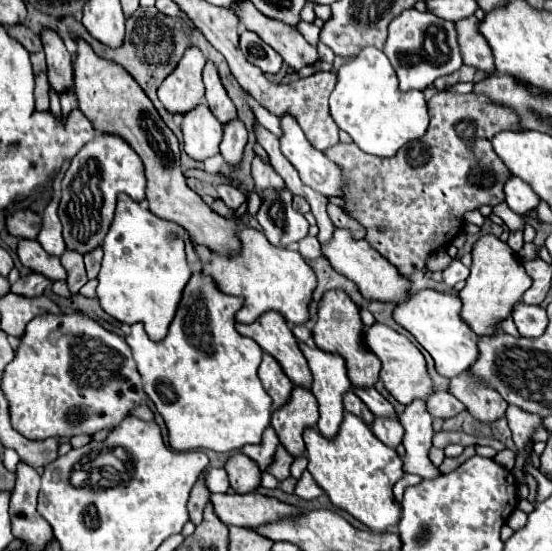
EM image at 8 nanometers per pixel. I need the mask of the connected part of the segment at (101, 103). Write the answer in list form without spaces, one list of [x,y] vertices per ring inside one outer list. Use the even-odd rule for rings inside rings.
[[[77,40],[73,70],[75,70],[75,96],[79,100],[79,110],[93,122],[93,128],[97,132],[123,138],[141,158],[143,172],[147,178],[145,192],[149,210],[163,220],[171,220],[183,226],[197,244],[203,244],[219,254],[229,256],[237,254],[241,246],[237,242],[237,224],[233,220],[215,214],[201,200],[201,196],[195,194],[185,184],[185,176],[181,172],[179,162],[181,154],[179,140],[161,120],[161,116],[157,114],[145,92],[139,88],[139,84],[133,78],[129,78],[129,74],[121,66],[99,58],[85,40]]]

